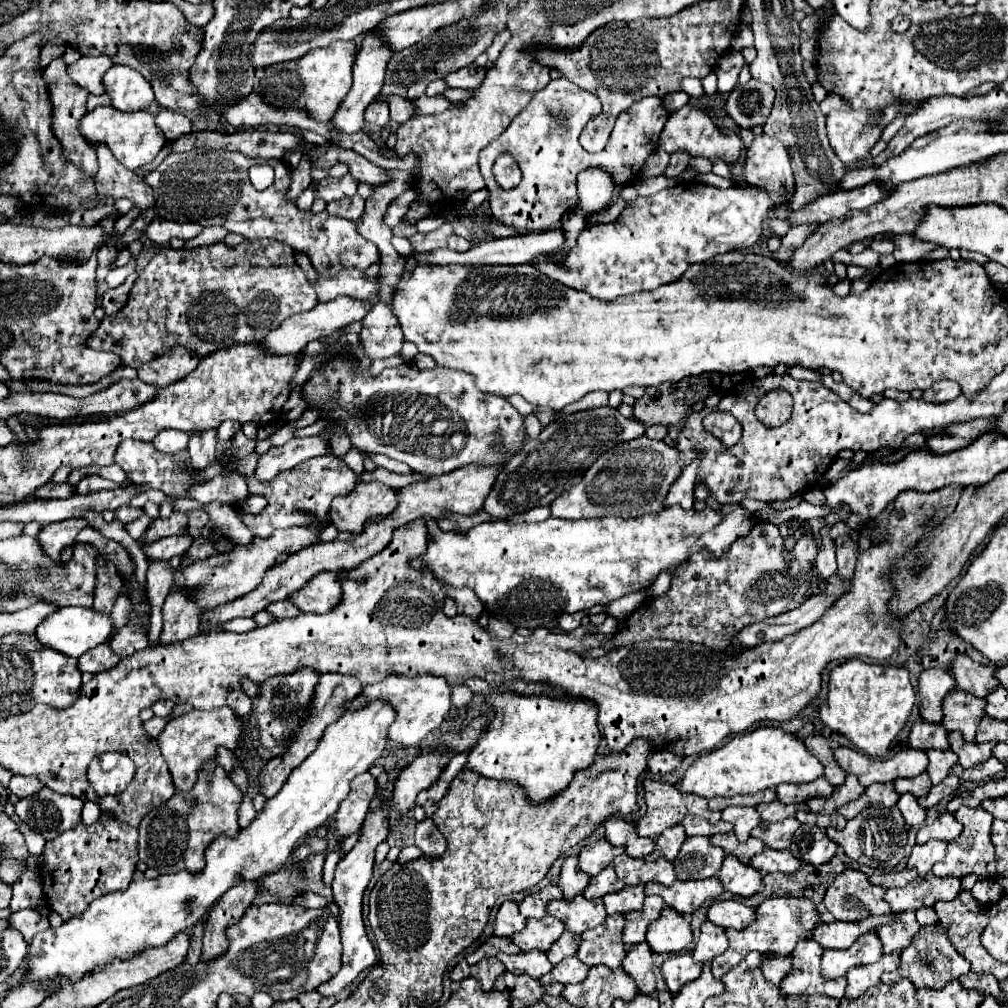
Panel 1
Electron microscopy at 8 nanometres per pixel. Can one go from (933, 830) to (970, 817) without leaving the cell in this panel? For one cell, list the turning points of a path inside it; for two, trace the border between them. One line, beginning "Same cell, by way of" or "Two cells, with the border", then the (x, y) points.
Two cells, with the border (947, 843), (953, 842), (958, 838), (963, 830), (962, 824), (953, 817), (953, 813)

